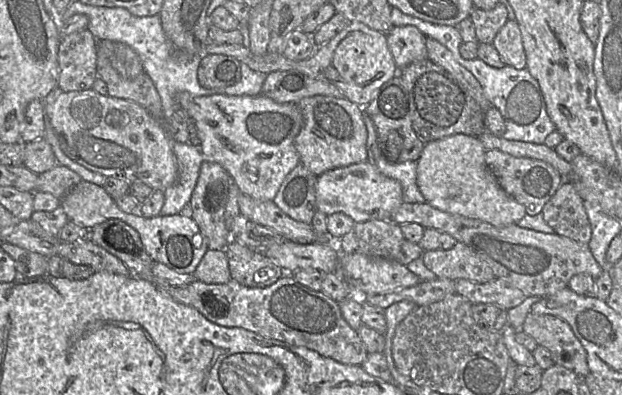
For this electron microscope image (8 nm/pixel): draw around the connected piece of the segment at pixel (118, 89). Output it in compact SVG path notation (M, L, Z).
M98 40L97 77L107 84L108 96L133 101L157 120L164 118L161 98L151 78L141 73L134 79L123 78L111 65L113 42Z

